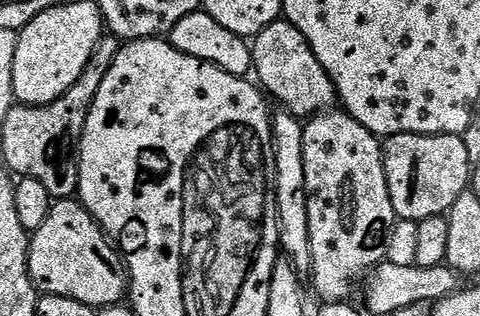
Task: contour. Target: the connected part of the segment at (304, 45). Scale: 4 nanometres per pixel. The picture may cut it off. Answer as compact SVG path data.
M273 20L264 30L260 30L257 36L253 37L252 51L252 72L255 77L258 75L257 83L271 97L274 95L285 111L299 118L309 118L335 107L336 93L332 78L328 78L324 66L320 66L320 58L316 58L304 34L300 34L300 30L296 30L296 26L289 20Z

